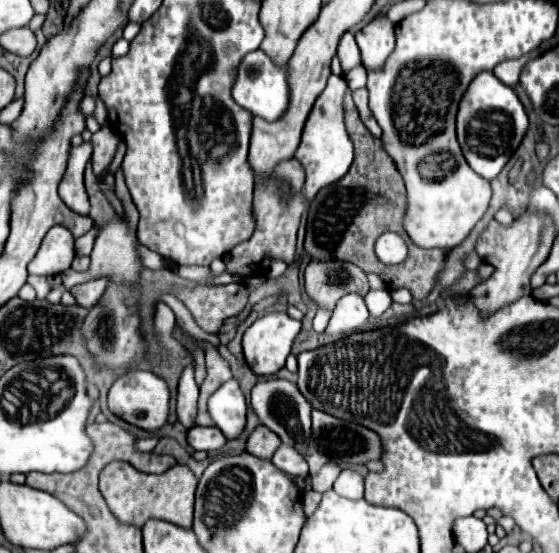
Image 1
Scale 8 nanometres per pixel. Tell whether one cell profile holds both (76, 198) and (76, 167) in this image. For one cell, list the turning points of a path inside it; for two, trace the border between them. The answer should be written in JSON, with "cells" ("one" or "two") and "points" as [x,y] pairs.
{"cells":"one","points":[[77,198]]}

